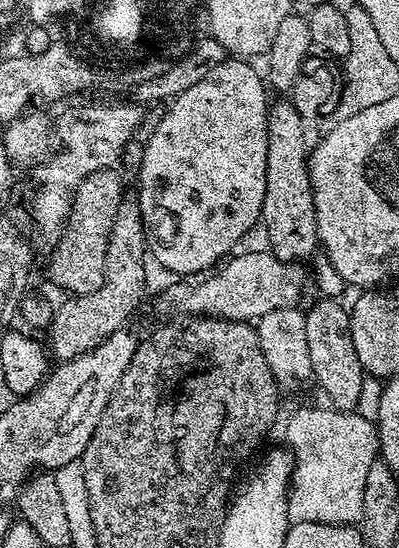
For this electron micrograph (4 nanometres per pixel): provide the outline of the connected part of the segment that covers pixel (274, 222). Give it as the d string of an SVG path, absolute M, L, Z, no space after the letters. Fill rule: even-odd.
M280 98L280 100L271 105L268 109L268 149L266 150L266 198L262 202L262 210L260 211L262 217L262 228L264 224L264 232L268 235L267 247L270 249L272 255L279 260L287 260L289 262L304 262L304 259L311 254L312 251L317 251L318 237L316 234L316 211L314 210L314 194L312 193L312 183L310 182L310 174L308 173L308 157L310 155L309 145L304 145L304 128L306 122L298 114L298 110L294 110L291 99Z

